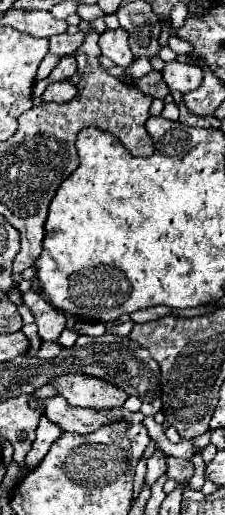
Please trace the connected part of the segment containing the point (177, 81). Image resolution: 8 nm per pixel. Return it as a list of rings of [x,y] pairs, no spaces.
[[[178,60],[166,62],[164,70],[162,70],[162,78],[168,84],[168,88],[178,90],[182,94],[200,88],[202,76],[204,74],[202,74],[202,70],[198,66],[184,64],[184,62],[178,62]]]

